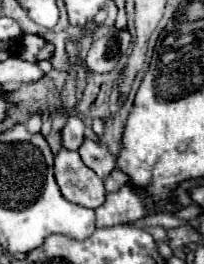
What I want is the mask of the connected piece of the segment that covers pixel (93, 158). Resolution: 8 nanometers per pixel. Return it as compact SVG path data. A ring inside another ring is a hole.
M87 139L81 149L79 149L79 155L83 159L83 163L87 167L91 167L101 179L105 179L113 169L115 169L115 157L97 141L91 141Z

